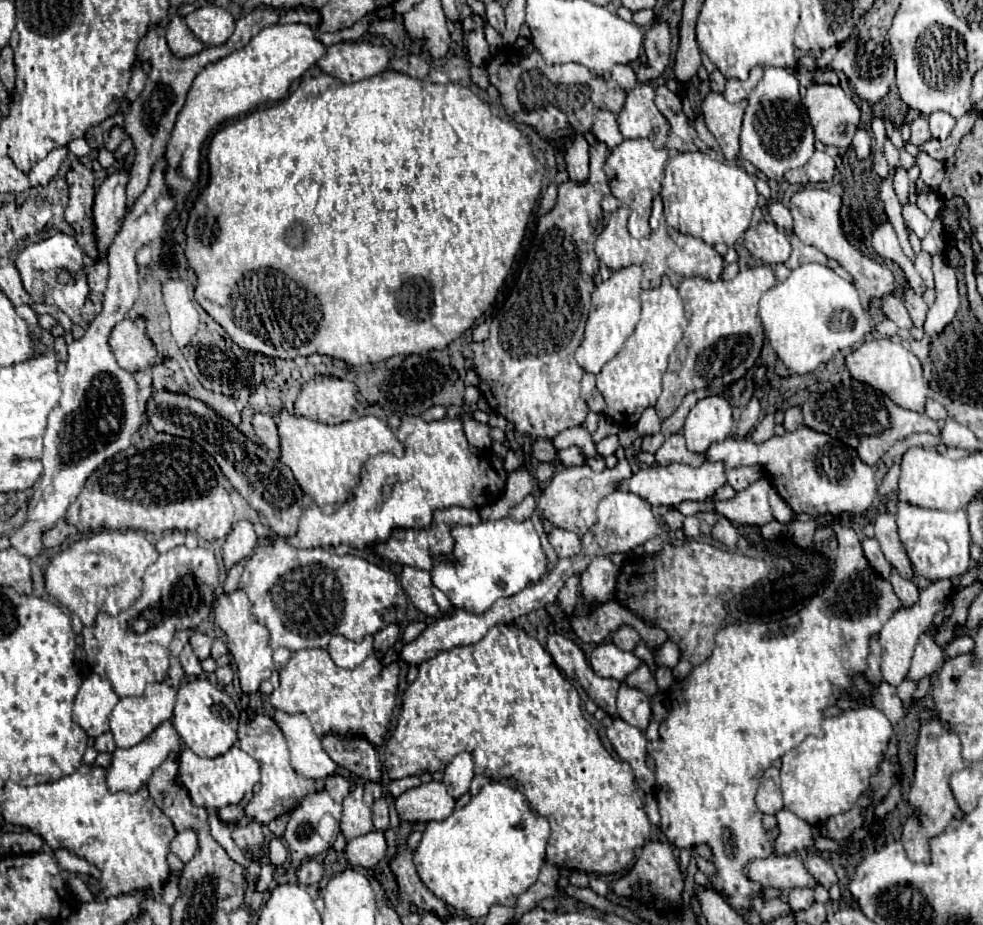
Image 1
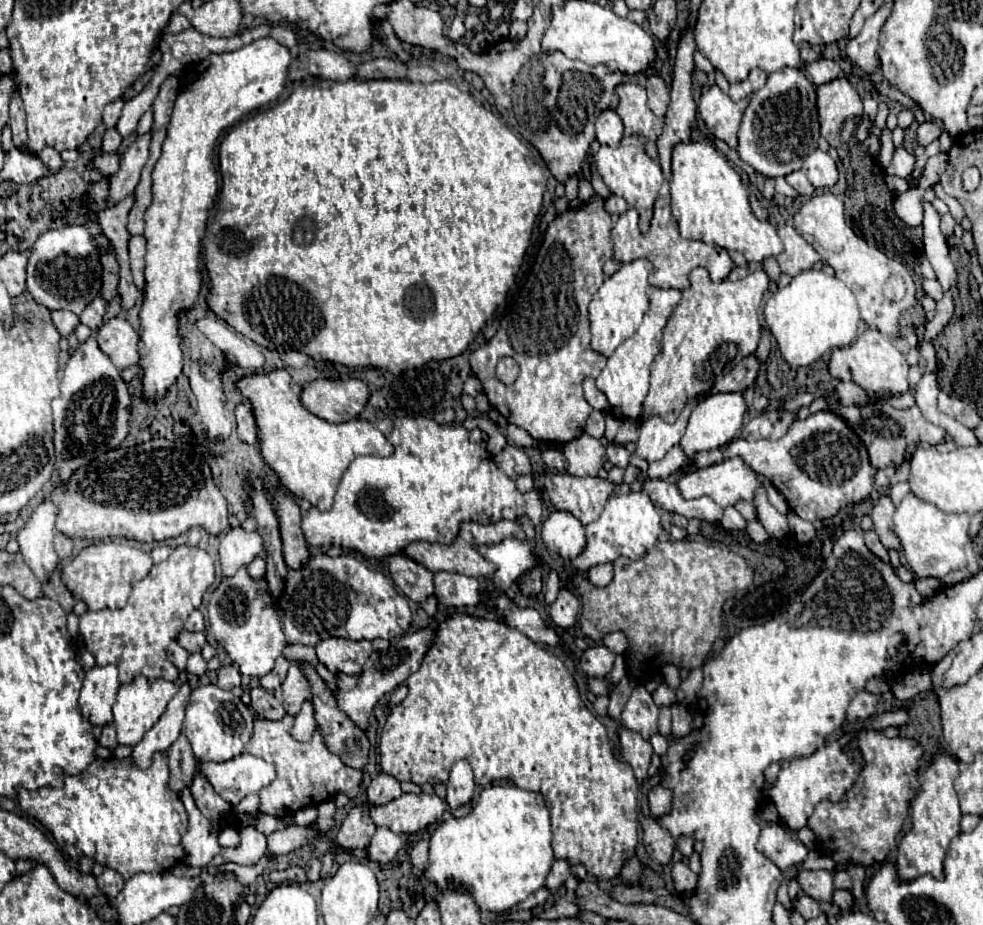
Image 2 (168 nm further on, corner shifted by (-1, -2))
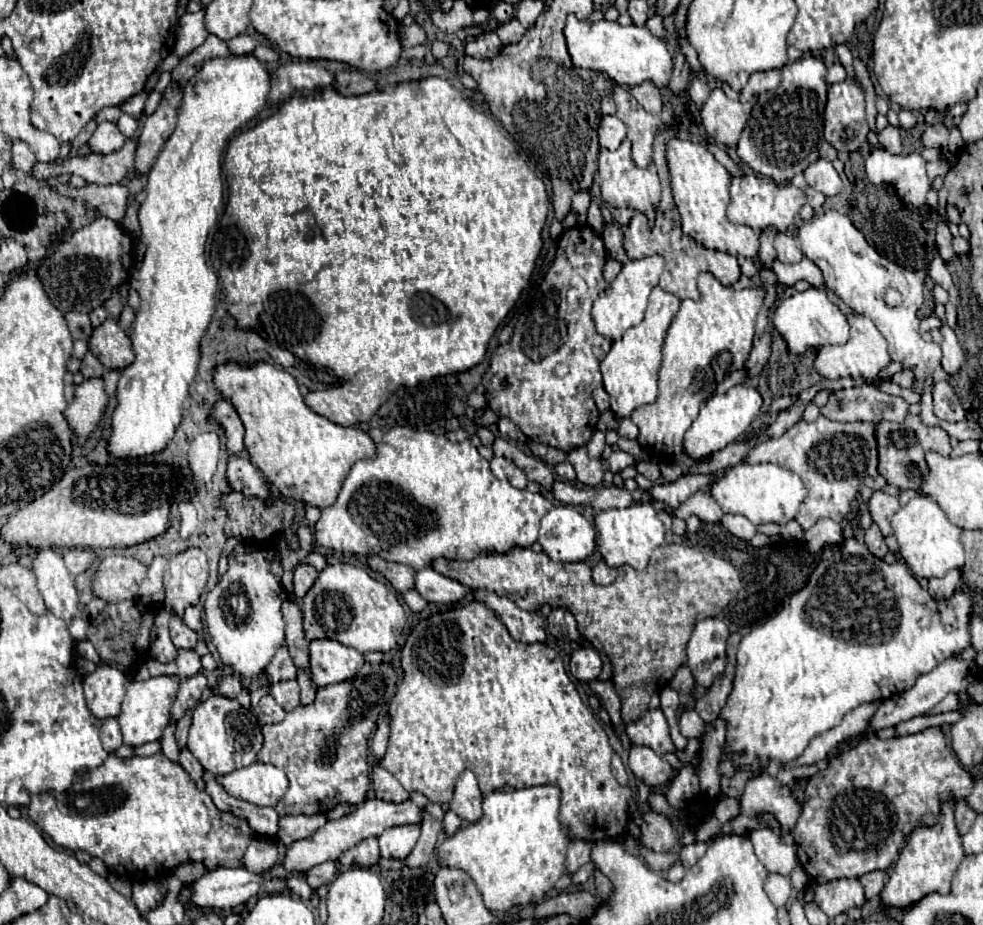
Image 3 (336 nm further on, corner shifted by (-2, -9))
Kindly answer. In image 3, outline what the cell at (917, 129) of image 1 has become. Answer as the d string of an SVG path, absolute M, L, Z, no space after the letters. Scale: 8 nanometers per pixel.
M936 123L936 125L930 125L924 135L922 135L922 143L924 147L946 147L948 145L948 129L944 123Z

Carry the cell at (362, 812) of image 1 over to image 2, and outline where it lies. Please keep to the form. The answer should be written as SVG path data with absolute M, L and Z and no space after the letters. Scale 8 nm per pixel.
M363 802L363 804L357 804L349 810L347 818L339 826L335 840L339 846L345 846L349 850L367 848L373 834L375 834L375 822L369 814L369 804Z

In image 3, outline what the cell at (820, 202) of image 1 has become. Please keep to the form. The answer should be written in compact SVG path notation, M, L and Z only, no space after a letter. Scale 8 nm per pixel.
M826 211L806 221L800 227L798 243L802 253L822 271L826 287L852 311L862 313L876 323L878 331L888 341L892 361L900 361L904 369L912 369L916 379L930 379L934 369L940 365L942 351L940 345L922 341L918 333L918 309L924 303L924 279L915 271L902 269L878 255L876 249L866 243L862 231L852 225L848 215L840 215L838 211Z

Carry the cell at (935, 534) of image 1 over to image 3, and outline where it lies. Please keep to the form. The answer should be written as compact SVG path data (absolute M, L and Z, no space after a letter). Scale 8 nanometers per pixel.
M922 495L914 497L892 517L892 529L900 545L900 555L916 577L944 577L950 569L960 569L964 565L964 547L960 541L962 529L948 521L934 499Z

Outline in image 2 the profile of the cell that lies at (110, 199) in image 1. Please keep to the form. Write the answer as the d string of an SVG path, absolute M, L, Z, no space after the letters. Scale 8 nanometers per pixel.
M151 134L137 136L137 140L121 156L121 166L117 174L109 178L109 194L107 194L109 204L117 204L125 200L129 194L133 194L139 182L141 168L149 158L149 140L151 140Z

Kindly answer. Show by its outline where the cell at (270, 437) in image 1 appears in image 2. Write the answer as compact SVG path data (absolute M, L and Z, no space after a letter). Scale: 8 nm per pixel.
M249 402L239 404L235 410L235 416L237 416L239 438L251 446L259 446L259 430L257 430L257 422L253 416L253 406Z

